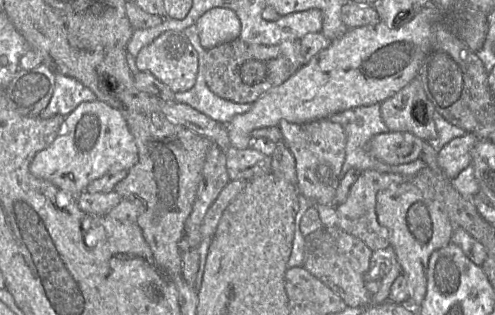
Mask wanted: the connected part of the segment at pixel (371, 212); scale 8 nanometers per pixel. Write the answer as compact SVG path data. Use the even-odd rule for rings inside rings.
M375 170L360 172L350 187L346 199L342 203L335 205L337 227L360 239L371 251L390 246L387 230L380 226L377 221L375 212L376 195L379 191L397 186L406 179L408 178L397 173L378 172Z

